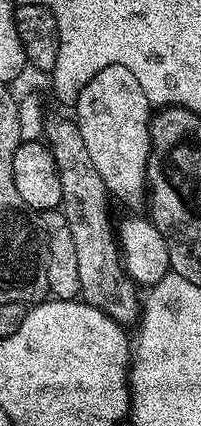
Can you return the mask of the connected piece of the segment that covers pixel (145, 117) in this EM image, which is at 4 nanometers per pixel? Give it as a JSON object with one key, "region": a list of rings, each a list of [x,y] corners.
{"region":[[[106,68],[87,82],[72,111],[78,115],[80,138],[84,138],[88,158],[92,158],[92,166],[100,173],[107,193],[117,203],[119,200],[130,208],[138,208],[141,204],[143,207],[148,192],[146,167],[150,157],[152,106],[144,90],[140,90],[140,82],[114,68]]]}

